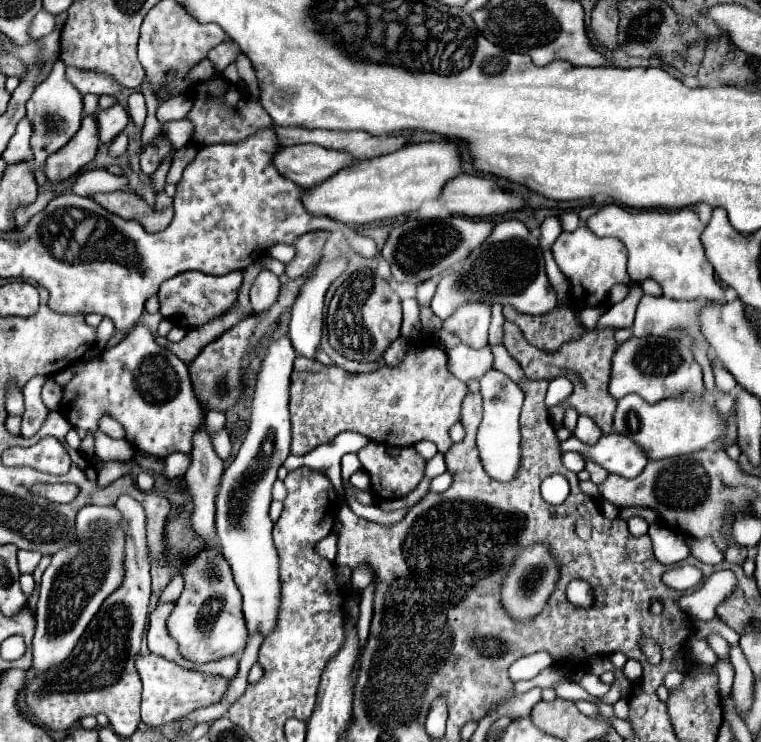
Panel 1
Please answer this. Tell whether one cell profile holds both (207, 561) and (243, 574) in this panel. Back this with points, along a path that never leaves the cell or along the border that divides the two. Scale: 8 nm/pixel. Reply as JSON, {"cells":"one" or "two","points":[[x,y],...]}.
{"cells":"two","points":[[217,548],[230,565],[234,582],[240,591],[241,599],[243,600],[242,612],[249,637]]}

